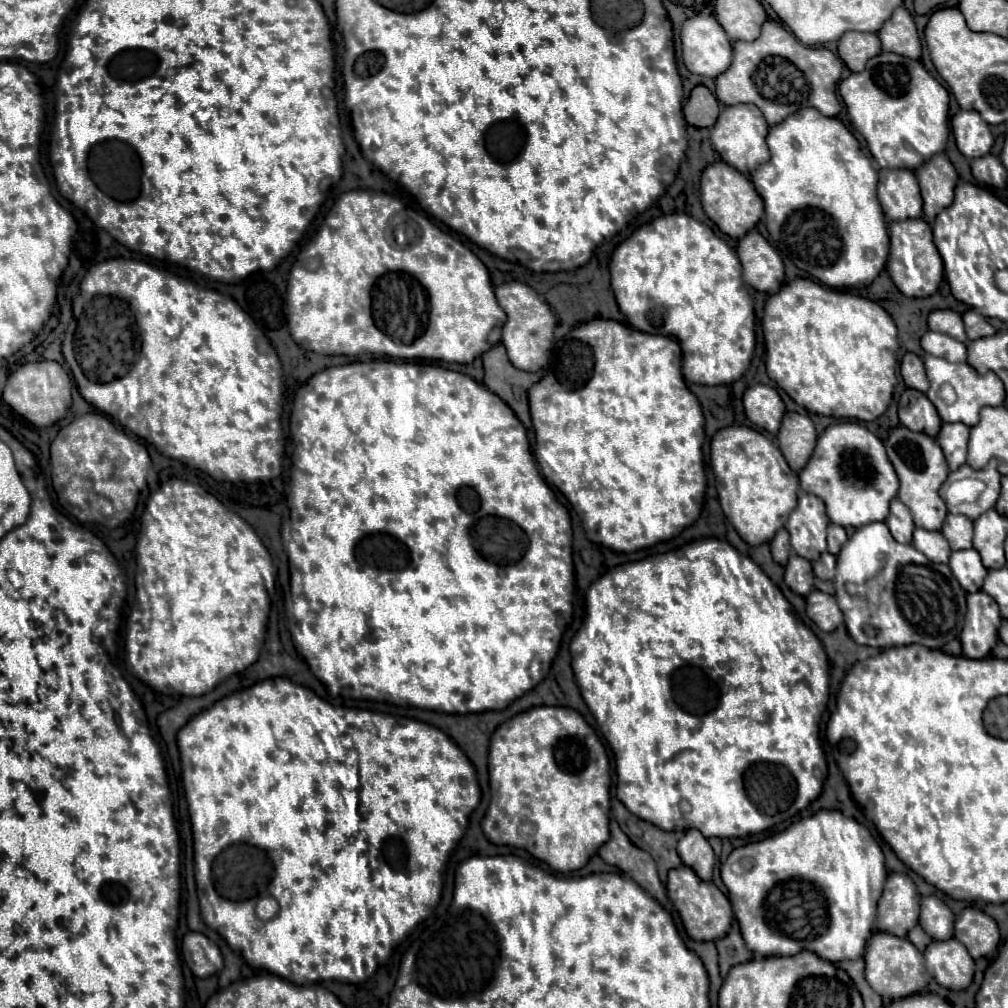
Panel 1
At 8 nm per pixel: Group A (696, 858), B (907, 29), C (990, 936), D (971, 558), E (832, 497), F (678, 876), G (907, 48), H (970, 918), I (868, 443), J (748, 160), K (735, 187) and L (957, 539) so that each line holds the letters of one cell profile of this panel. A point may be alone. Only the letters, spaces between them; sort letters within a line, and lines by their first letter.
A
B G
C H
D
E I
F
J
K
L

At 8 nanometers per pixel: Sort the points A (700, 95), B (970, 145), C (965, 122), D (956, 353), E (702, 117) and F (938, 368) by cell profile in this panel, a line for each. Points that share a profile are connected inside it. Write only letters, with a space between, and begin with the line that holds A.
A E
B C
D
F

